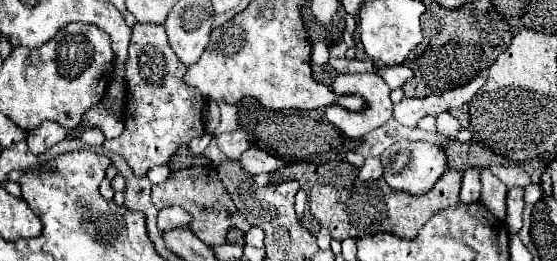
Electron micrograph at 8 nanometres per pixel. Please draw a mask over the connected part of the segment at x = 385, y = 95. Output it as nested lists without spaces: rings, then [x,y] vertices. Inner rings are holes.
[[[355,73],[355,75],[337,75],[337,79],[333,81],[333,91],[335,93],[351,93],[351,95],[359,95],[365,99],[365,109],[353,113],[347,109],[327,109],[325,115],[329,119],[331,125],[335,125],[343,135],[351,137],[351,139],[361,139],[365,133],[381,127],[391,115],[393,115],[393,103],[389,99],[389,85],[377,75],[377,73]]]

